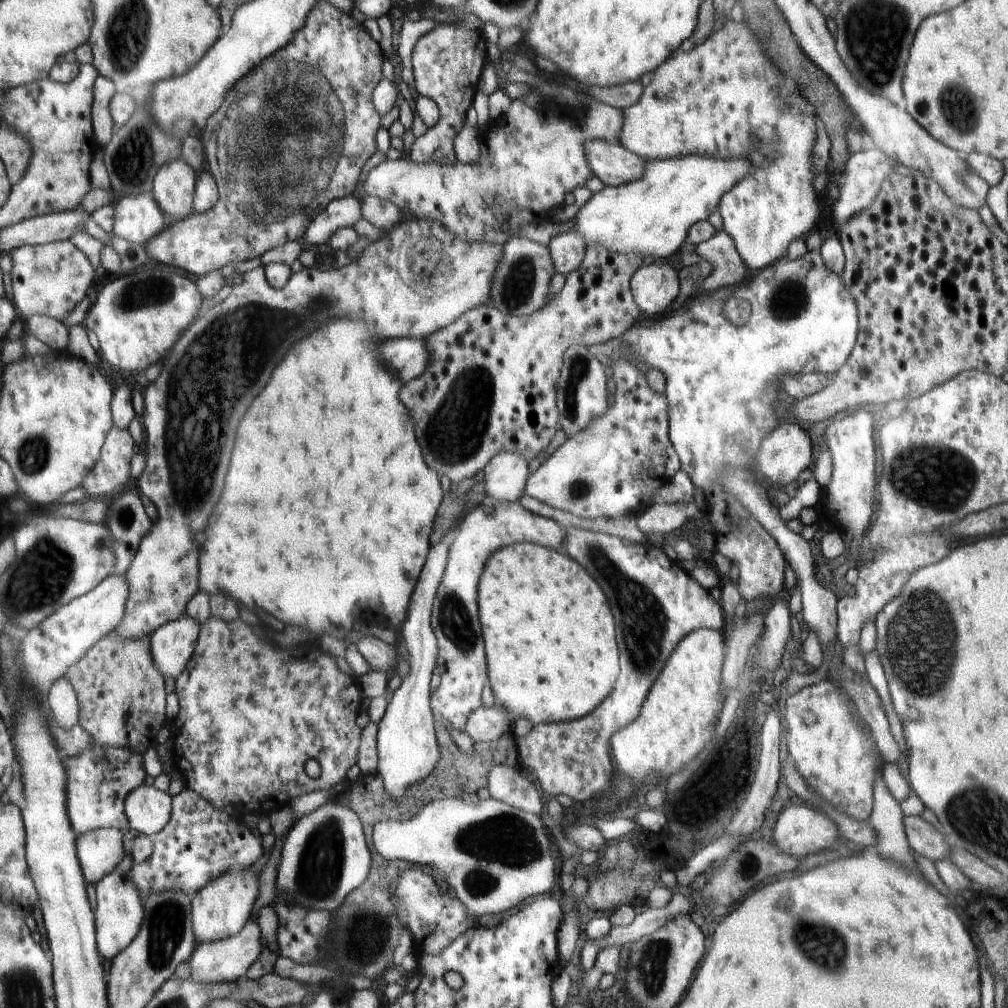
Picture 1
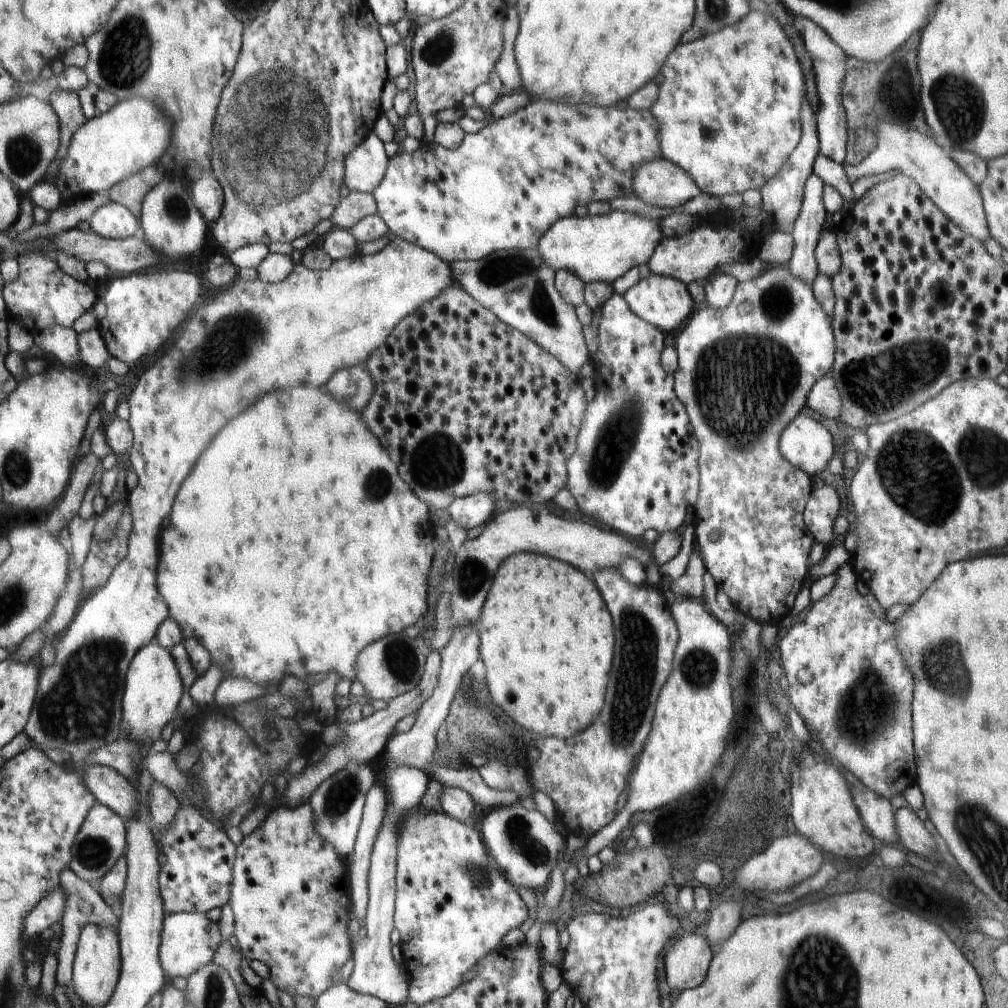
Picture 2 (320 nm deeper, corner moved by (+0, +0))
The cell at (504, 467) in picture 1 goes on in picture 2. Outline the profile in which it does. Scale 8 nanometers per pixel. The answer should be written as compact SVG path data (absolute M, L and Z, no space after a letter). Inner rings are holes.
M480 492L456 498L448 508L450 518L468 531L478 525L486 525L494 516L496 502L490 495Z

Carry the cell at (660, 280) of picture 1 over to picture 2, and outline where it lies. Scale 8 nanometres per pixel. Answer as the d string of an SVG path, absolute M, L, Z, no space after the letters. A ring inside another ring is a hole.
M653 273L632 286L623 295L623 298L627 300L631 310L639 318L658 327L664 334L672 331L678 332L678 328L681 328L682 324L688 320L688 316L692 314L692 306L695 306L692 304L692 298L690 298L689 292L686 292L686 286L682 282L668 276L656 276Z

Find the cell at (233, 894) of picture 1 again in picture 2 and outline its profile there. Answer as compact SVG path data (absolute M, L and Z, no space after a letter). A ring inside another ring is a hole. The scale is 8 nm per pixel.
M178 912L170 913L164 922L163 946L160 949L160 959L168 983L179 976L189 978L200 969L212 962L216 949L223 942L223 932L220 924L213 922L206 912Z

